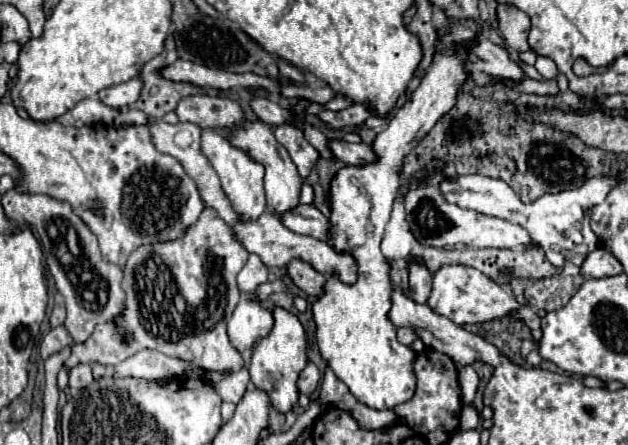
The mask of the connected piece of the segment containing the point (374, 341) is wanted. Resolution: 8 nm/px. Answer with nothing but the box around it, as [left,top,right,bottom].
[311,18,481,410]

